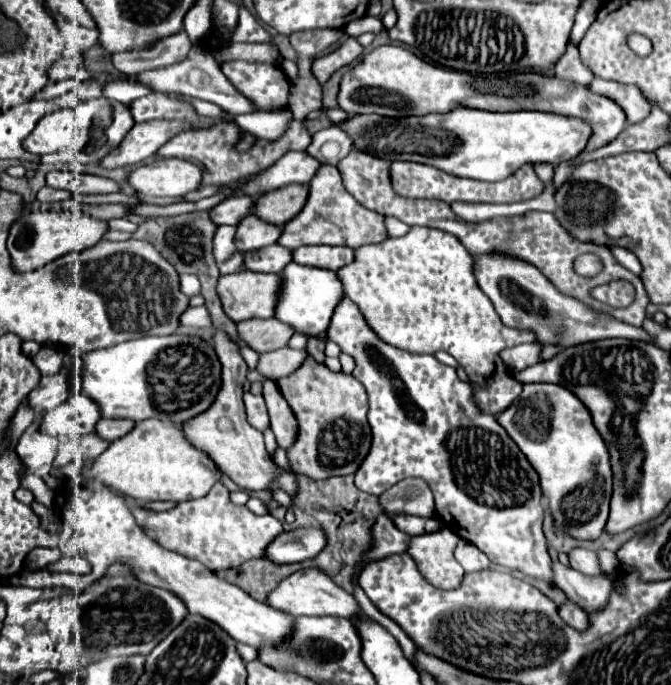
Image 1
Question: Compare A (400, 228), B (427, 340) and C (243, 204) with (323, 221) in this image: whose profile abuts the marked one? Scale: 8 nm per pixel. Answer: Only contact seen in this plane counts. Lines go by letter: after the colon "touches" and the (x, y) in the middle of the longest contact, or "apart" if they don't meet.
A: touches (386, 226)
B: touches (372, 243)
C: apart

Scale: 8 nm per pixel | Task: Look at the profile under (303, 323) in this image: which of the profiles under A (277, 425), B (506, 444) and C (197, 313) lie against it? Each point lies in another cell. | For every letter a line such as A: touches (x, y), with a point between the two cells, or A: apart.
A: apart
B: touches (333, 313)
C: apart

